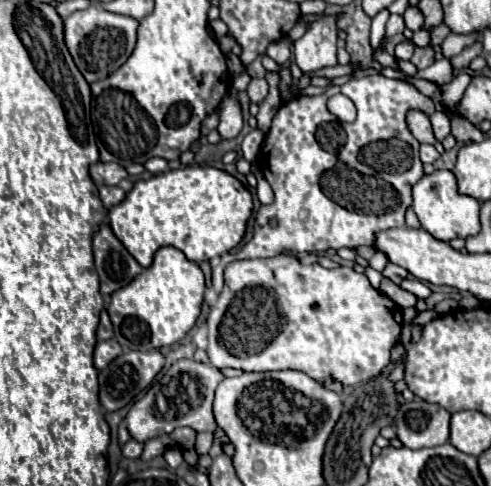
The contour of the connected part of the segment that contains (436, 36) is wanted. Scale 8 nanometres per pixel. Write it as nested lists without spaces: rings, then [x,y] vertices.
[[[440,23],[438,27],[430,29],[430,45],[440,45],[448,33],[450,33],[450,27],[446,23]]]

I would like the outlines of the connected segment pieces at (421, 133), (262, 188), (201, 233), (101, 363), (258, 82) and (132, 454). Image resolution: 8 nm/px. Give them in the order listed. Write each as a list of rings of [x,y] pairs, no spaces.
[[[410,109],[406,113],[406,123],[410,133],[420,141],[420,143],[434,143],[434,133],[432,133],[432,125],[428,121],[428,115],[418,111],[418,109]]]
[[[257,169],[257,173],[255,176],[258,182],[256,191],[257,191],[257,196],[260,203],[262,205],[267,205],[272,203],[274,200],[274,194],[273,194],[271,186],[264,178],[262,171],[260,169]]]
[[[188,165],[188,167],[154,175],[148,181],[138,181],[134,189],[126,195],[126,199],[114,205],[108,213],[110,213],[110,227],[114,235],[124,243],[124,247],[142,267],[148,267],[152,263],[154,253],[166,245],[180,249],[190,261],[200,263],[232,251],[242,241],[248,219],[252,215],[252,195],[234,175],[222,169],[208,167],[208,165],[204,167]]]
[[[114,339],[98,341],[96,349],[94,349],[94,367],[96,369],[104,369],[120,353],[122,353],[122,347],[118,345],[118,341],[114,341]]]
[[[252,79],[250,85],[248,85],[248,97],[250,97],[250,101],[256,103],[256,105],[260,105],[266,99],[268,89],[270,87],[268,87],[266,79]]]
[[[130,439],[126,445],[122,445],[122,455],[124,457],[128,457],[128,459],[138,459],[140,457],[140,453],[142,453],[142,443],[138,443],[138,441],[134,441],[134,439]]]

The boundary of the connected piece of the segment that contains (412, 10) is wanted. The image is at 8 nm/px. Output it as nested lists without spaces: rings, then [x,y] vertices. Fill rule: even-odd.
[[[406,7],[406,11],[404,11],[404,23],[406,23],[406,27],[408,29],[412,29],[414,33],[418,31],[418,29],[422,29],[422,25],[424,25],[424,15],[420,13],[420,9],[418,7]]]

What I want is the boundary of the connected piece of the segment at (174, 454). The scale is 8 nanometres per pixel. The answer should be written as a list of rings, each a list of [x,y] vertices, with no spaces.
[[[170,447],[170,449],[166,449],[164,459],[166,459],[166,463],[168,463],[172,469],[180,467],[182,461],[184,461],[184,457],[182,457],[182,449],[180,449],[180,447]]]

